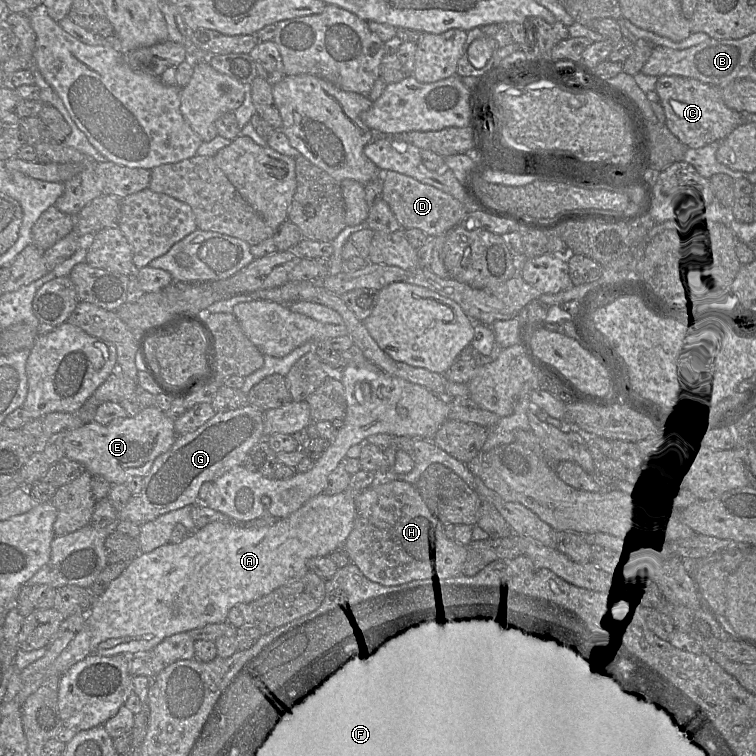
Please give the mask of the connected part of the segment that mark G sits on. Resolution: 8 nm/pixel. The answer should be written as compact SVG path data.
M253 405L218 412L198 429L177 437L171 448L158 456L144 477L143 488L137 495L132 495L127 504L118 511L118 519L142 525L170 511L186 505L198 503L198 494L204 482L213 482L235 466L242 465L251 448L265 439L264 412Z

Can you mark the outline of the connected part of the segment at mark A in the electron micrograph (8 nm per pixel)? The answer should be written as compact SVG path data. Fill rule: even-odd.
M347 490L336 495L312 497L298 510L272 525L242 527L211 522L196 529L178 543L167 543L148 553L139 553L124 571L93 602L86 617L90 631L90 651L97 656L147 652L168 636L194 628L227 621L229 610L238 603L252 601L301 577L311 558L328 556L342 548L356 518L355 493Z

